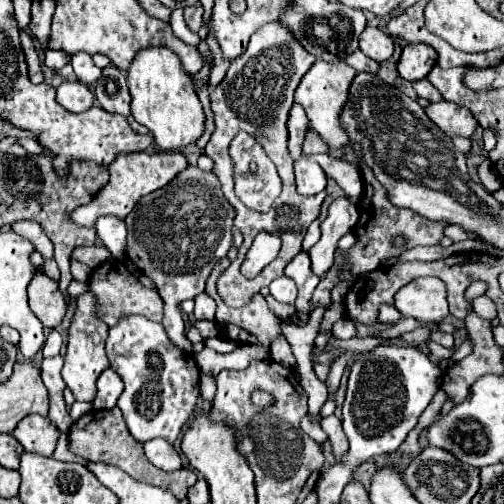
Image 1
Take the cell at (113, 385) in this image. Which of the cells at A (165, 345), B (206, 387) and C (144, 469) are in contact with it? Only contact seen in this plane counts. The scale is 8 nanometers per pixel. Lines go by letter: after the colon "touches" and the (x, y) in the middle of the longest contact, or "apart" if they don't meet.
A: touches (122, 381)
B: apart
C: touches (104, 409)

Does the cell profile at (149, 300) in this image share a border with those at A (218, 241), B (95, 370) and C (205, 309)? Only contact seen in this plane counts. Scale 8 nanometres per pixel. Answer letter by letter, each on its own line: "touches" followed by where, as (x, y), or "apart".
A: touches (162, 303)
B: touches (94, 310)
C: apart

